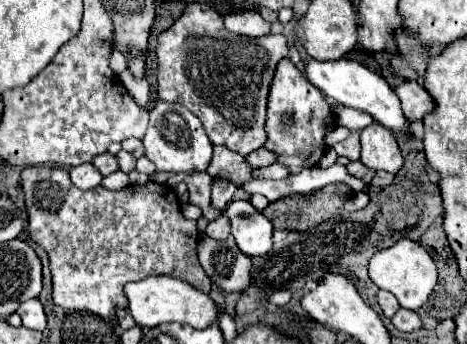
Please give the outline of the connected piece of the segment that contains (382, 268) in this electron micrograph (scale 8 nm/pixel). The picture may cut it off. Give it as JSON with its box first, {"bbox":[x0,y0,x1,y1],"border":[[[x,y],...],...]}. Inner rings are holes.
{"bbox":[369,240,437,310],"border":[[[399,240],[395,246],[377,252],[369,262],[369,278],[381,288],[391,292],[397,302],[407,310],[419,310],[437,284],[437,268],[429,252],[413,240]]]}

